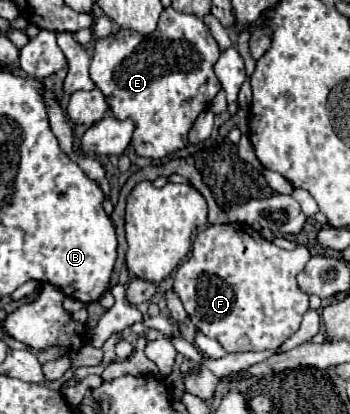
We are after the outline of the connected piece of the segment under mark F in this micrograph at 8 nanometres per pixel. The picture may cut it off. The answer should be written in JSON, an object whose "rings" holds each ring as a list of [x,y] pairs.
{"rings":[[[208,226],[198,232],[192,246],[192,256],[178,266],[174,274],[174,292],[182,300],[196,328],[208,338],[218,340],[228,352],[272,350],[282,346],[300,328],[302,316],[308,310],[308,294],[304,290],[298,290],[296,282],[296,276],[304,270],[308,258],[308,248],[298,246],[292,252],[282,250],[262,238],[252,226]]]}

